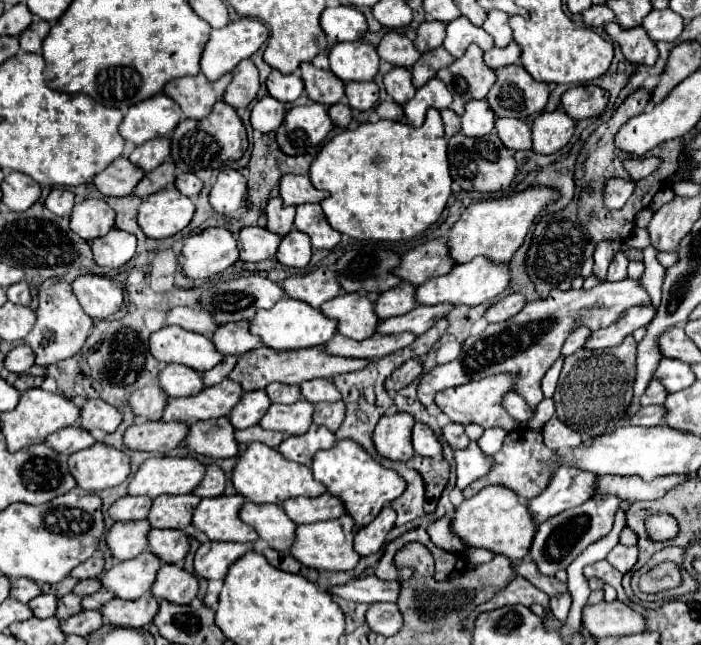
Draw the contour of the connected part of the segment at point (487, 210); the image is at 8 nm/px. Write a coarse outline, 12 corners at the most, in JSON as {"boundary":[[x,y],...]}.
{"boundary":[[529,185],[473,201],[451,227],[455,263],[507,263],[561,193]]}

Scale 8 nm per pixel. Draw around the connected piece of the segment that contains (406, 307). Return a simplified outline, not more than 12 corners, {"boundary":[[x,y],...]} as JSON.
{"boundary":[[411,283],[381,293],[379,319],[405,315],[415,307]]}

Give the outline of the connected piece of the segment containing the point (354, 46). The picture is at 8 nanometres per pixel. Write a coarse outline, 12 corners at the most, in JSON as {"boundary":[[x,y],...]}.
{"boundary":[[337,43],[329,65],[341,81],[373,81],[371,43]]}

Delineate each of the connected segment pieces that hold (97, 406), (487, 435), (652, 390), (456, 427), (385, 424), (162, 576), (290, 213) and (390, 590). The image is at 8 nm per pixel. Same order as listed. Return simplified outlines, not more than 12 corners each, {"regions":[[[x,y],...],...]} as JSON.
{"regions":[[[89,399],[81,407],[87,431],[113,433],[123,415],[103,399]],[[499,427],[485,429],[477,443],[493,455],[507,433]],[[653,379],[641,397],[641,405],[663,405],[667,391]],[[449,423],[443,437],[455,451],[465,449],[471,439],[463,425]],[[383,415],[373,431],[377,451],[409,461],[415,417]],[[165,563],[151,593],[189,605],[199,591],[197,577]],[[269,199],[267,229],[285,237],[293,229],[295,207]],[[375,575],[329,589],[355,603],[397,603],[399,581]]]}

